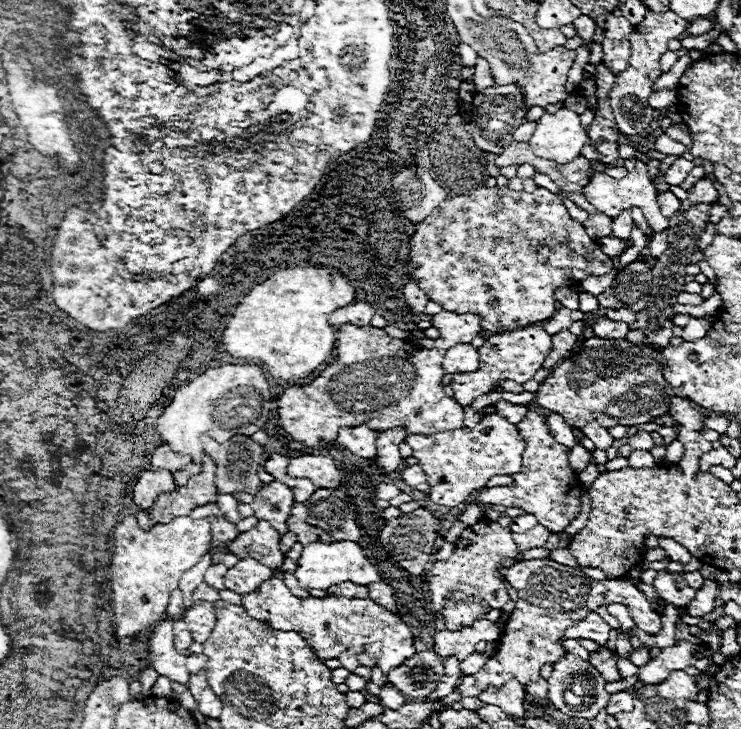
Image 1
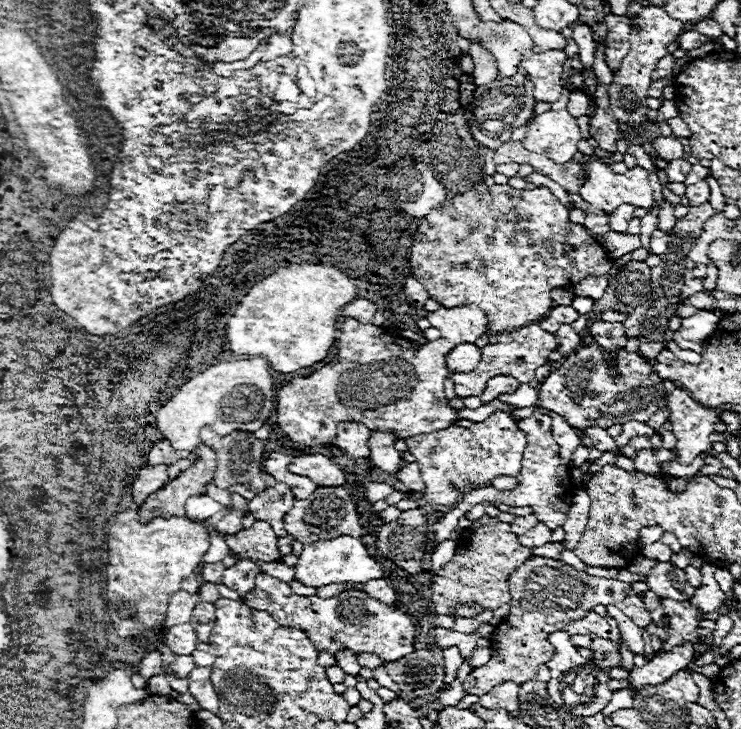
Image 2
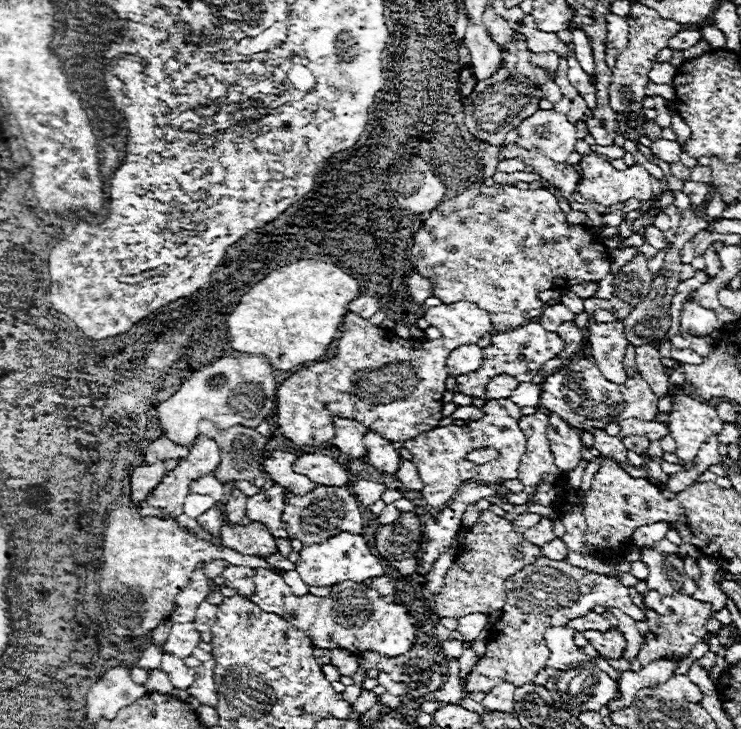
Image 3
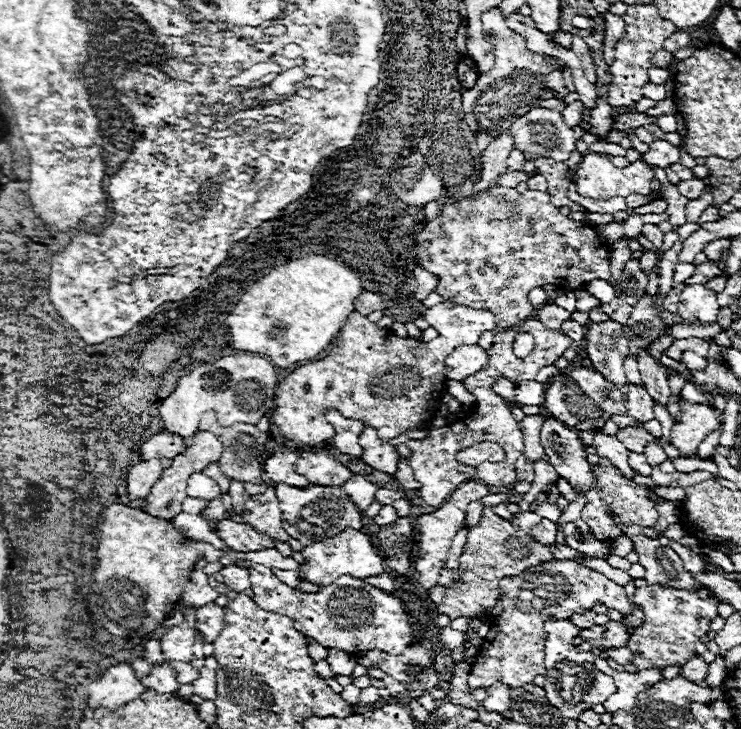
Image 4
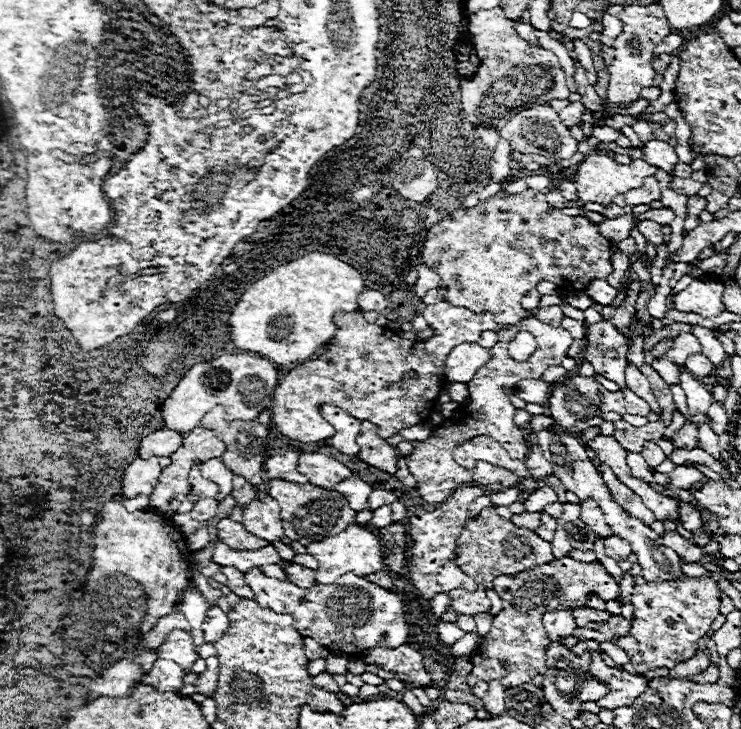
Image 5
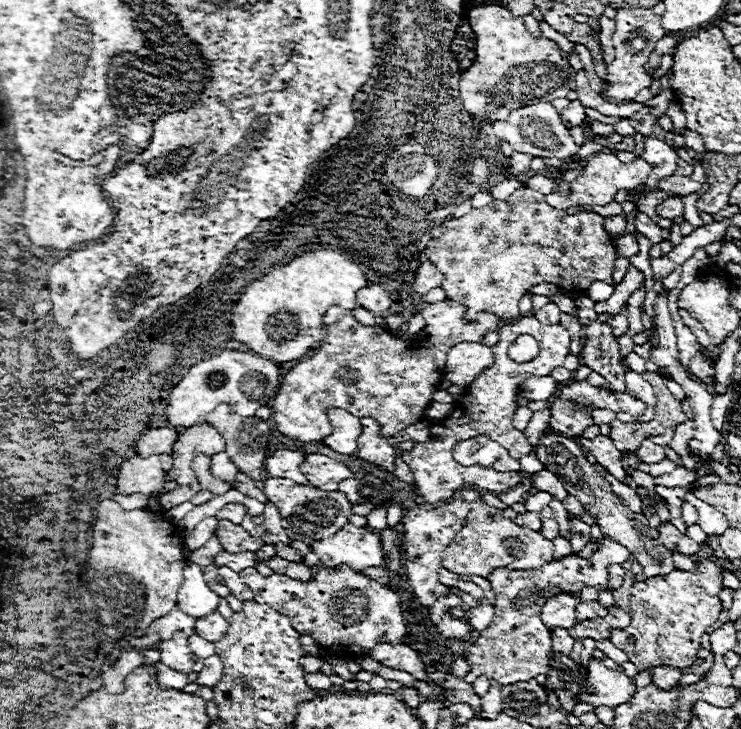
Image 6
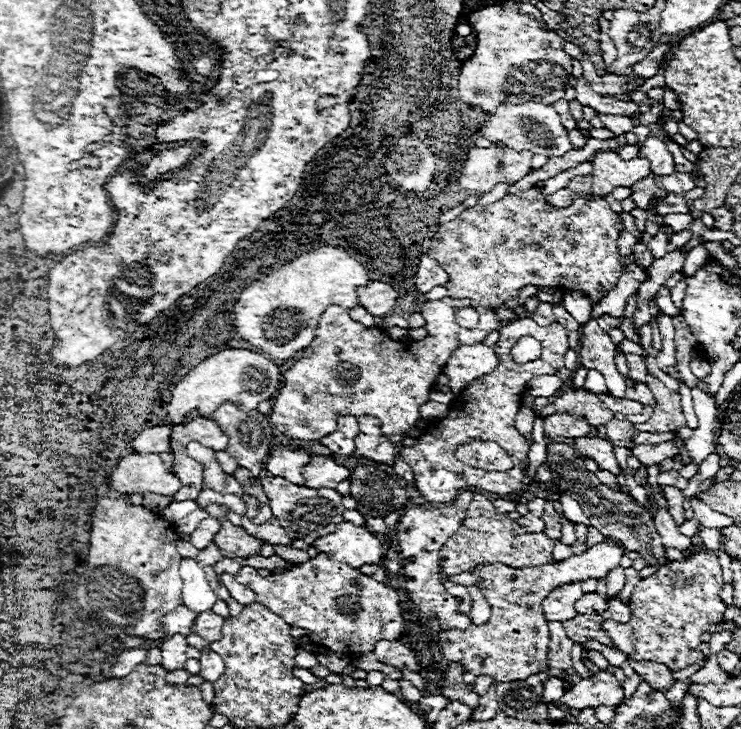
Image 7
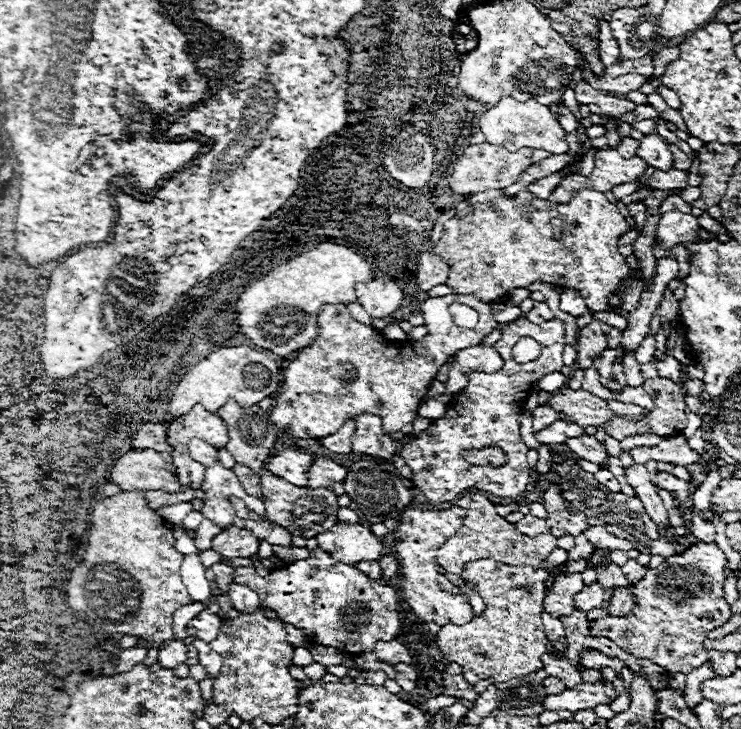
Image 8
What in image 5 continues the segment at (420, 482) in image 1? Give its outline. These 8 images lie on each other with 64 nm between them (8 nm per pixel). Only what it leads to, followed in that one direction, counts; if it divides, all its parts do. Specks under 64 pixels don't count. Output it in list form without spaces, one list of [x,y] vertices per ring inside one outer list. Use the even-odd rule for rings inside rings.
[[[400,458],[398,460],[398,470],[396,470],[396,474],[394,474],[404,486],[416,486],[416,480],[414,480],[414,476],[410,474],[410,470],[408,470],[408,466],[406,466],[406,462]]]

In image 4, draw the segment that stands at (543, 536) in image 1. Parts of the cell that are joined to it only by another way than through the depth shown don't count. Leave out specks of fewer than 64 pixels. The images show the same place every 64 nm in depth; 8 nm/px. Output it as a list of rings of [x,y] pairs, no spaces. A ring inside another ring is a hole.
[[[542,518],[540,526],[534,526],[532,530],[528,530],[528,534],[532,534],[532,538],[536,538],[536,542],[552,544],[556,540],[556,524],[552,520]]]

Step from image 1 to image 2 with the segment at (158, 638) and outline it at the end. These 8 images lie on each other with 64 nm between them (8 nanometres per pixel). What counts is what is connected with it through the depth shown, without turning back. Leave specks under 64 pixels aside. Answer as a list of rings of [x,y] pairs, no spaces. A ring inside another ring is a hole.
[[[176,656],[176,660],[174,662],[170,662],[170,664],[162,664],[164,668],[168,668],[172,674],[176,674],[178,678],[186,678],[188,674],[190,674],[190,670],[194,668],[194,662],[192,662],[192,658],[180,658],[180,656]]]

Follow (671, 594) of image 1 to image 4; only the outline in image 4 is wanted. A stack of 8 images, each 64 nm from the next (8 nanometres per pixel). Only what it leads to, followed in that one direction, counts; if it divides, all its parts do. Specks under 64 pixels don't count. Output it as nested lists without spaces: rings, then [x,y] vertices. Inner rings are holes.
[[[622,526],[624,534],[632,538],[634,550],[640,556],[640,564],[646,570],[644,580],[652,584],[662,584],[668,588],[676,590],[696,590],[700,584],[692,578],[690,572],[684,570],[680,556],[670,550],[660,546],[658,540],[650,540],[642,534],[640,526]]]

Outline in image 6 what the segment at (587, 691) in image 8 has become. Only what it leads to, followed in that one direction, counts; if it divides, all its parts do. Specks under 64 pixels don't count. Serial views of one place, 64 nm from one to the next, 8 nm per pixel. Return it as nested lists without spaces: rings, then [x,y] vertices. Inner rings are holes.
[[[590,658],[588,664],[588,676],[584,690],[580,694],[580,702],[592,704],[592,706],[608,706],[616,708],[620,704],[626,704],[636,694],[636,684],[630,676],[624,672],[616,672],[604,666],[602,660]]]

